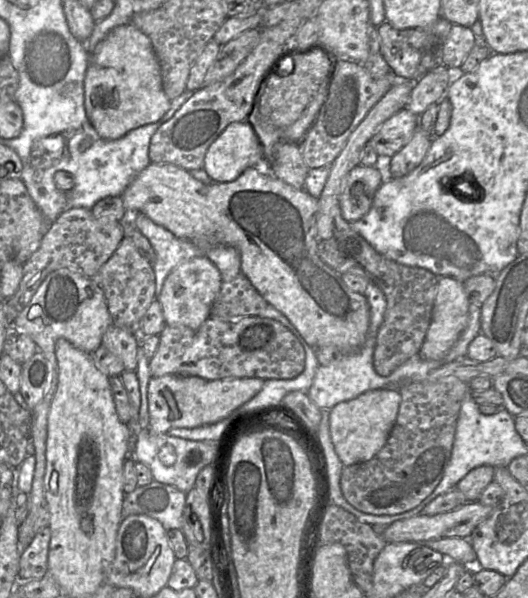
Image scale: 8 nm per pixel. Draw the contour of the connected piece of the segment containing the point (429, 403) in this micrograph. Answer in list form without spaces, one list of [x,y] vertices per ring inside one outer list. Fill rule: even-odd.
[[[455,377],[399,386],[401,403],[386,444],[372,459],[344,466],[341,473],[343,496],[364,513],[401,514],[417,507],[434,491],[449,463],[461,405],[470,391],[467,383]]]

